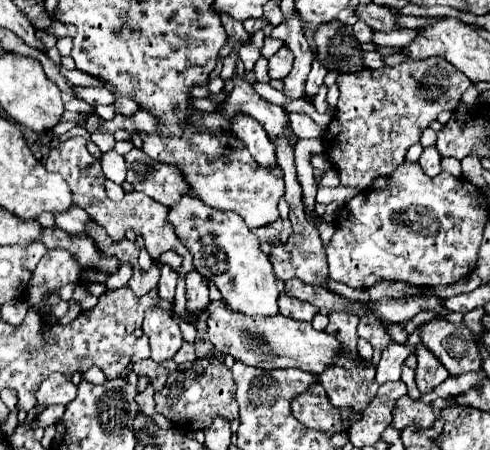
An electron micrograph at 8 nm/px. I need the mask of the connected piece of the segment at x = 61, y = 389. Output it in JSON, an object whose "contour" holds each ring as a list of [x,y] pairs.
{"contour":[[[52,373],[48,379],[42,381],[42,385],[40,385],[40,389],[38,389],[38,393],[36,393],[37,403],[27,413],[24,424],[31,423],[38,415],[38,405],[68,405],[70,399],[74,399],[74,397],[76,397],[76,387],[72,385],[72,381],[66,379],[66,377],[60,375],[60,373]]]}

